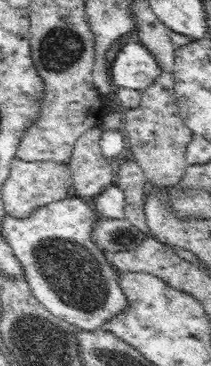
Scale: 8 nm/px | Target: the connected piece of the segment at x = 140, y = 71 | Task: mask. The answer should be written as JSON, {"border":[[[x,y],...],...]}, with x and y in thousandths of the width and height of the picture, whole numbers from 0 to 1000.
{"border":[[[607,117],[526,178],[526,216],[550,240],[678,246],[754,210],[758,180],[735,150],[678,117]]]}

